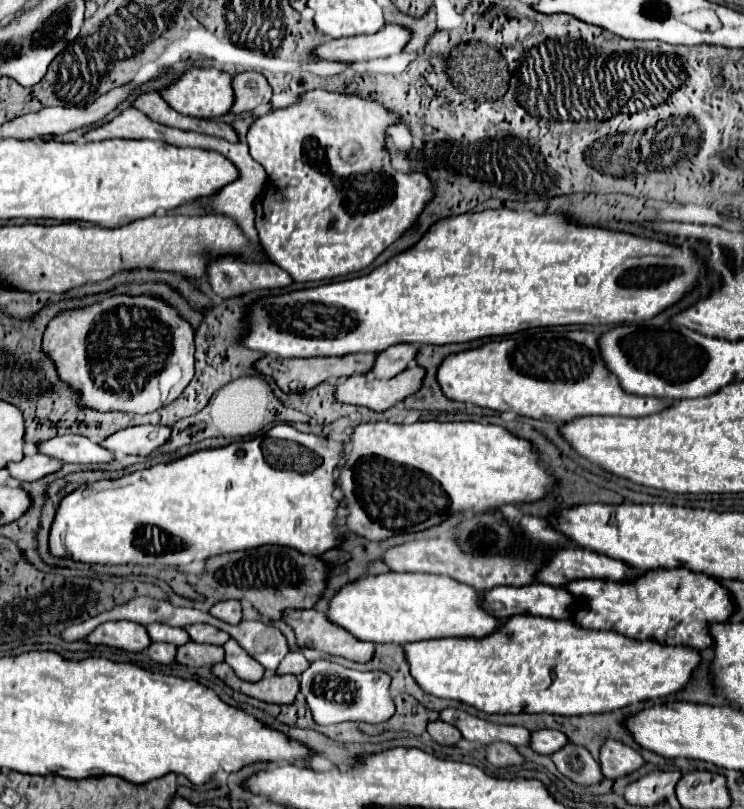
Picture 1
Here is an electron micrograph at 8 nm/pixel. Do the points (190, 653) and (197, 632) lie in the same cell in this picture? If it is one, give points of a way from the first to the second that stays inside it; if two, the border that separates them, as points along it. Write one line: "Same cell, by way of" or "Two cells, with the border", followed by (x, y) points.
Two cells, with the border (190, 641), (203, 644), (214, 644), (217, 646), (223, 646)

